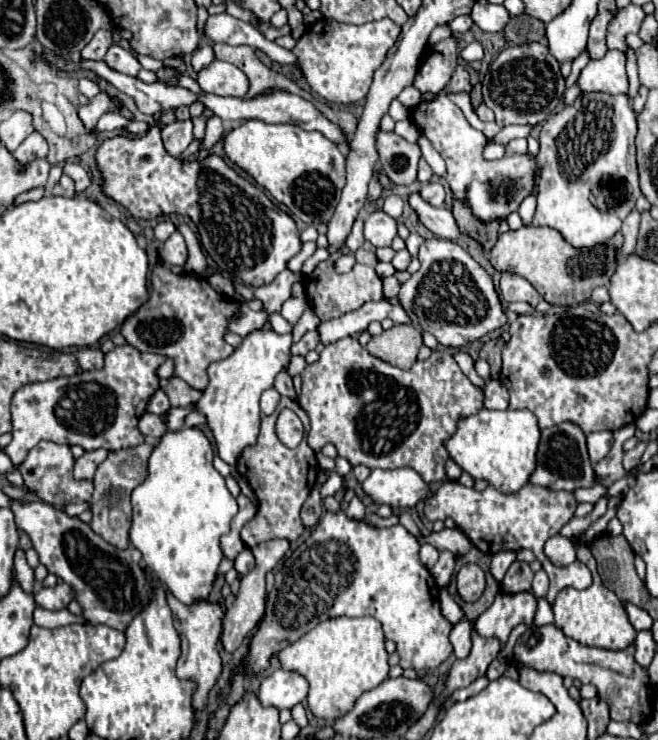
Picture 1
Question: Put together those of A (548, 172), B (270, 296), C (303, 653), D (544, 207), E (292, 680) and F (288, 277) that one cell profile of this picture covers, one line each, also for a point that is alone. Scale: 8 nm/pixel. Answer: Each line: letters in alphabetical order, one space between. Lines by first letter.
A D
B F
C
E

